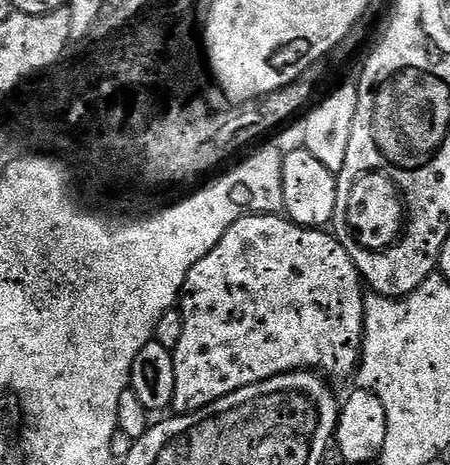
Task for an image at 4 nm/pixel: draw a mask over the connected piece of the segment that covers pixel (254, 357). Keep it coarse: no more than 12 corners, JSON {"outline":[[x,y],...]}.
{"outline":[[237,220],[181,292],[170,410],[354,376],[365,284],[334,234]]}

